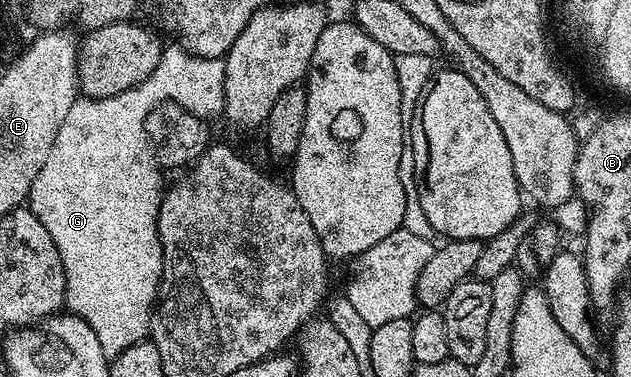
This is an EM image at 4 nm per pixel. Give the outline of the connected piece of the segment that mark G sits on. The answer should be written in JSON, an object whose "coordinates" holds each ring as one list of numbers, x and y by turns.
{"coordinates":[[172,43,164,48,153,75,137,83,137,87,129,87,129,91,105,99,80,96,73,107,69,107,69,115,65,115,65,123,61,123,53,147,49,147,45,167,41,167,37,179,33,179,29,208,41,223,45,223,45,231,49,231,53,243,57,243,65,267,66,308,93,327,93,335,97,335,101,351,105,351,109,359,121,355,121,351,133,347,133,343,148,340,151,331,151,310,159,295,163,270,157,215,165,184,161,166,145,135,145,119,153,107,179,95,175,93,191,93,189,108,199,117,211,119,214,113,222,114,225,99,223,61,217,57,195,57,182,45]]}

